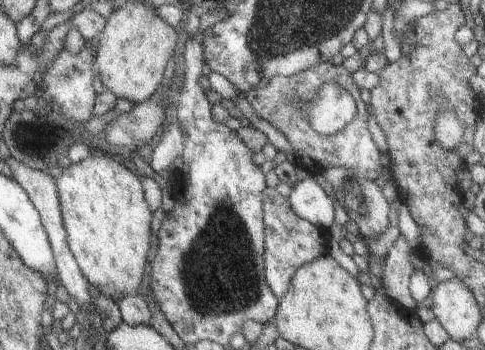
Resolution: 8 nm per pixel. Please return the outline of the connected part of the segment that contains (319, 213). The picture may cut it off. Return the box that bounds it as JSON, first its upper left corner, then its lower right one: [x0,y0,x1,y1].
[288,175,334,230]

